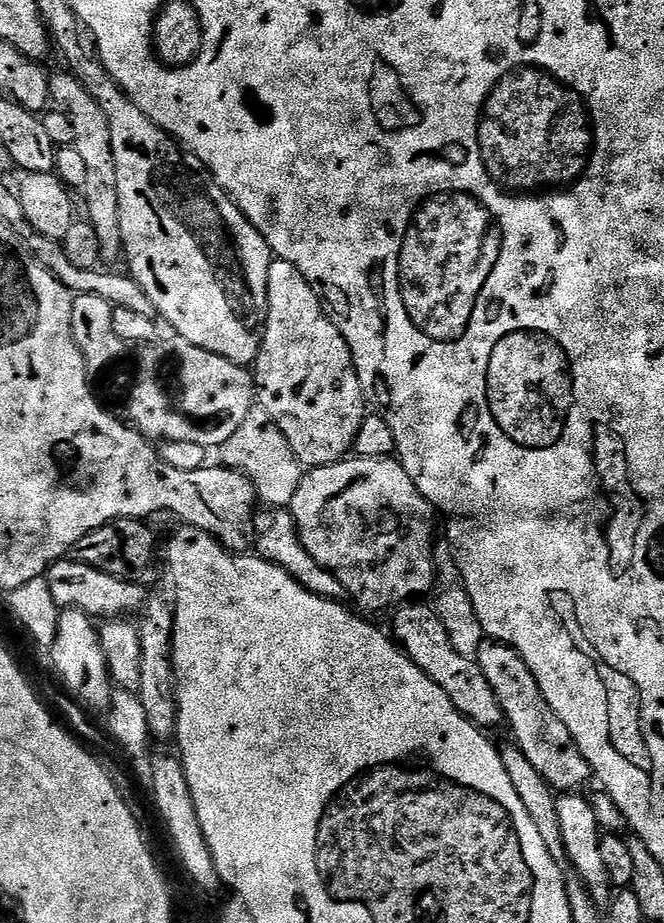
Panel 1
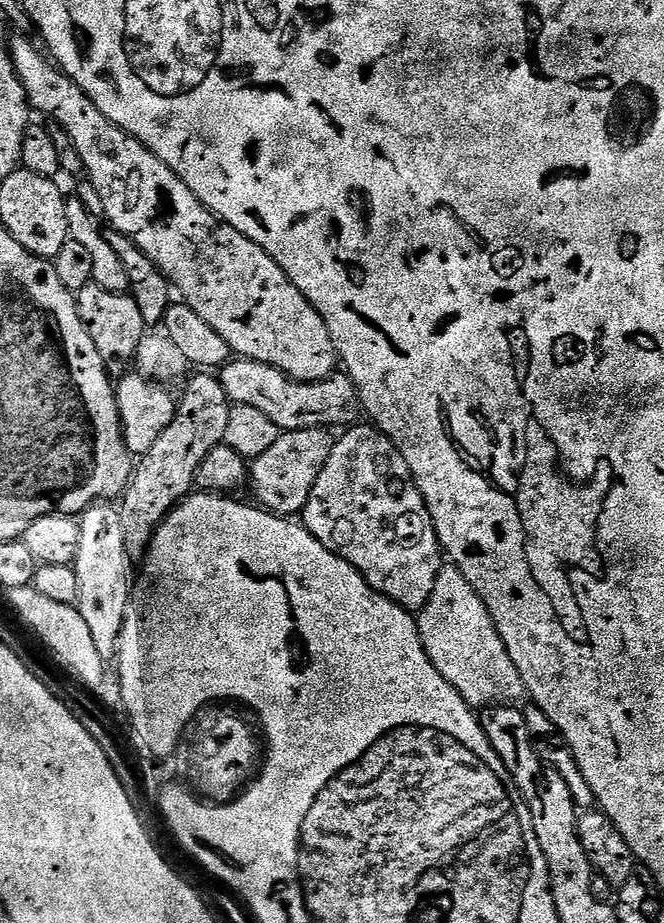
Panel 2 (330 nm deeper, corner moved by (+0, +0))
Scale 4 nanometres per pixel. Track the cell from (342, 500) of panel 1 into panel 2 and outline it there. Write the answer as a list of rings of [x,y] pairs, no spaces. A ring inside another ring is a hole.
[[[375,426],[360,427],[349,427],[345,431],[348,433],[333,443],[330,458],[326,458],[326,466],[322,466],[322,474],[318,474],[314,490],[310,490],[310,498],[302,513],[302,523],[330,551],[355,566],[375,592],[389,596],[394,603],[416,614],[426,606],[434,590],[436,576],[446,564],[436,524],[428,503],[412,478],[406,458],[402,458],[396,449],[396,443]]]

